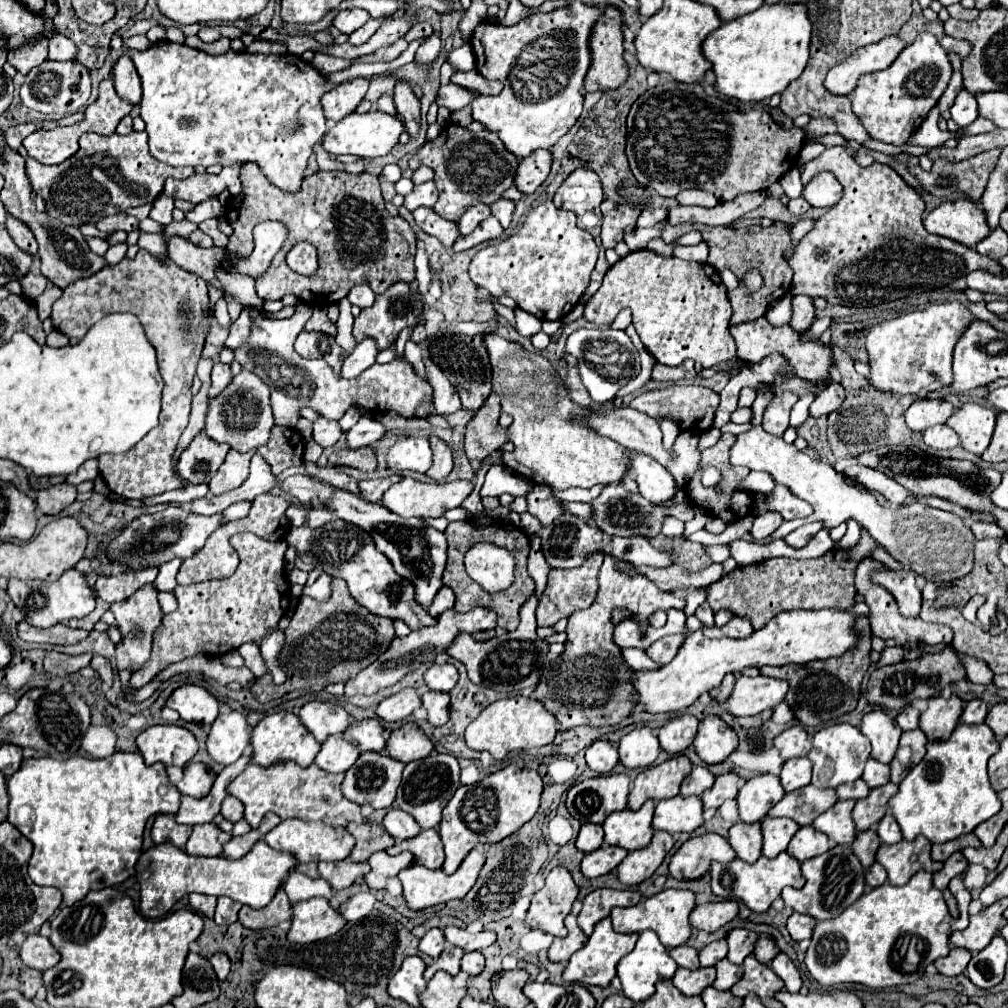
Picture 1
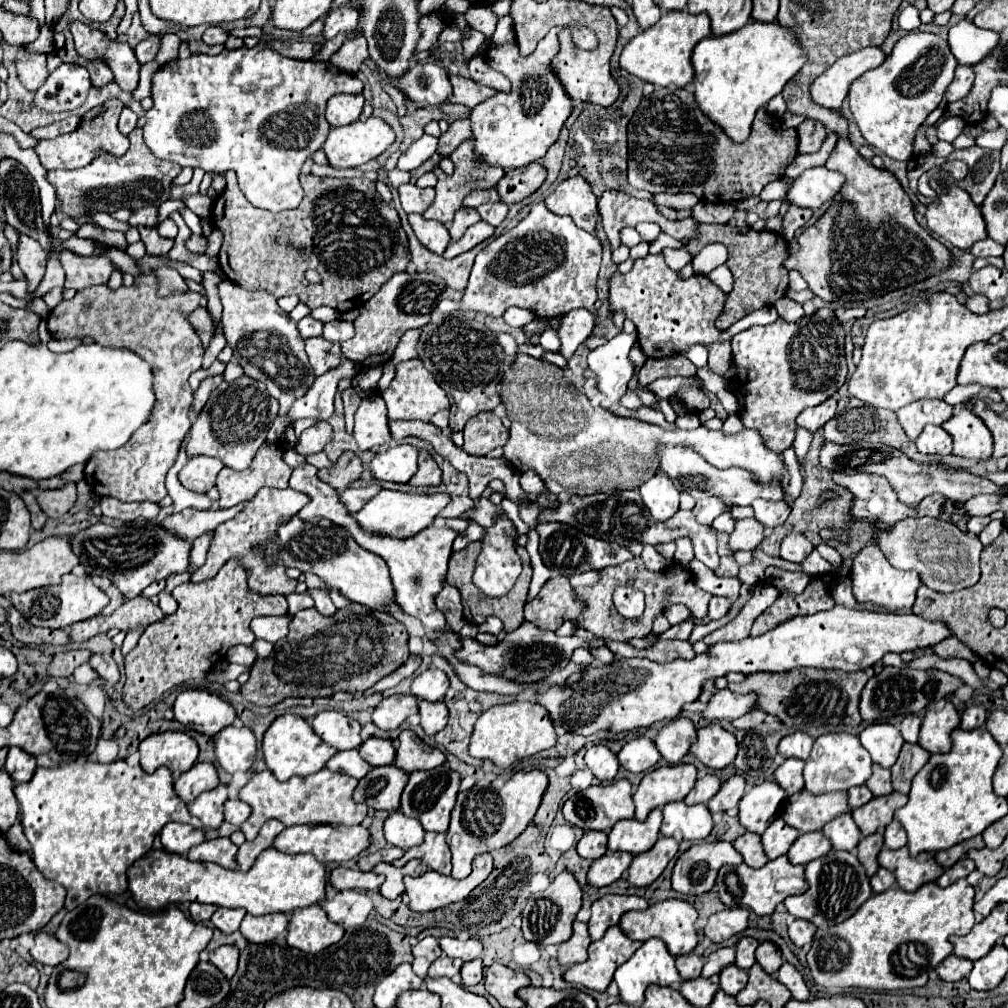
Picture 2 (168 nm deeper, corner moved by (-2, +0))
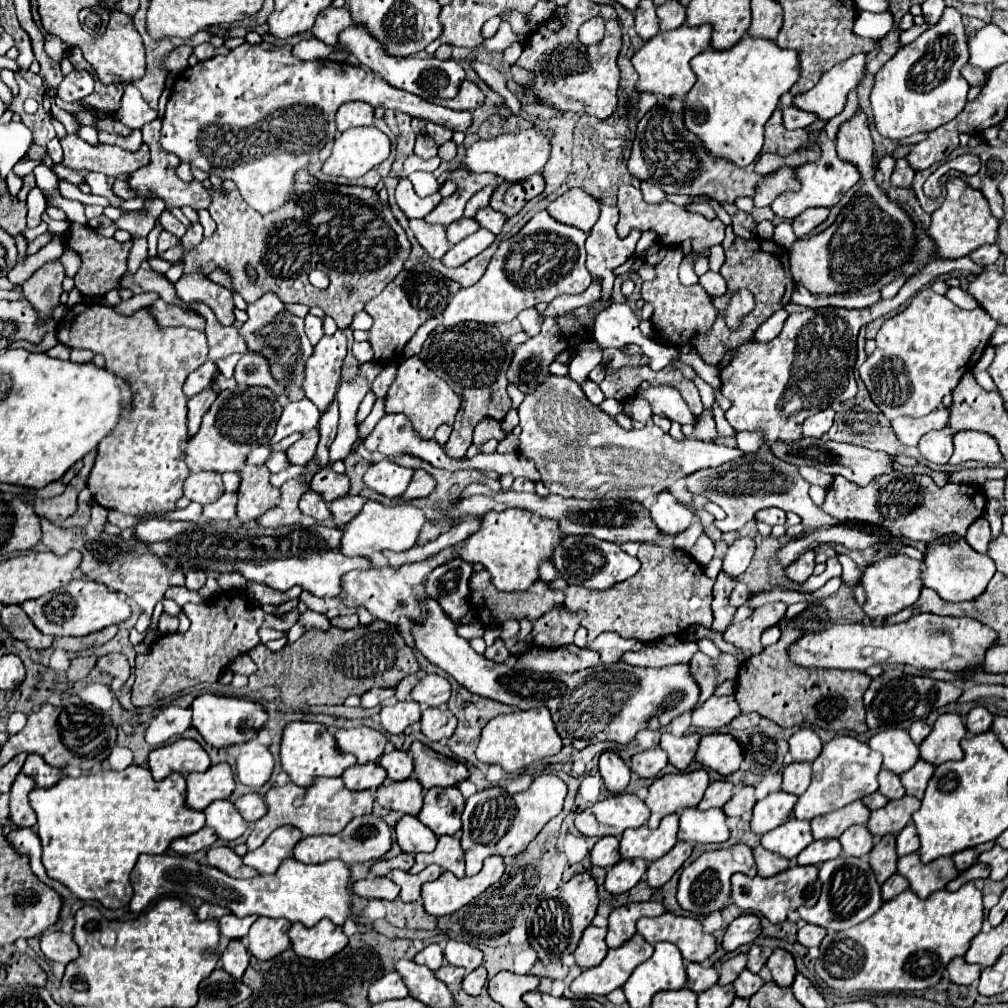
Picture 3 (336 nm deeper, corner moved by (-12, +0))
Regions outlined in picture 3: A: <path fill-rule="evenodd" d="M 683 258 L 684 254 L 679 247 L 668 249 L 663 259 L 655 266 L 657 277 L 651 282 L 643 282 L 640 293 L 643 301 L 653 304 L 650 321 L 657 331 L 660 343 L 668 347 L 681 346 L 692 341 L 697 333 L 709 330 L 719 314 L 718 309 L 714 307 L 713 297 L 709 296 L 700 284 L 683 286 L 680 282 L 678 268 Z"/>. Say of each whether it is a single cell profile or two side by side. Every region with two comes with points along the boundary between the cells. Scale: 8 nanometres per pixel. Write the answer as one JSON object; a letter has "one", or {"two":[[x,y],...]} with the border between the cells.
{"A":"one"}

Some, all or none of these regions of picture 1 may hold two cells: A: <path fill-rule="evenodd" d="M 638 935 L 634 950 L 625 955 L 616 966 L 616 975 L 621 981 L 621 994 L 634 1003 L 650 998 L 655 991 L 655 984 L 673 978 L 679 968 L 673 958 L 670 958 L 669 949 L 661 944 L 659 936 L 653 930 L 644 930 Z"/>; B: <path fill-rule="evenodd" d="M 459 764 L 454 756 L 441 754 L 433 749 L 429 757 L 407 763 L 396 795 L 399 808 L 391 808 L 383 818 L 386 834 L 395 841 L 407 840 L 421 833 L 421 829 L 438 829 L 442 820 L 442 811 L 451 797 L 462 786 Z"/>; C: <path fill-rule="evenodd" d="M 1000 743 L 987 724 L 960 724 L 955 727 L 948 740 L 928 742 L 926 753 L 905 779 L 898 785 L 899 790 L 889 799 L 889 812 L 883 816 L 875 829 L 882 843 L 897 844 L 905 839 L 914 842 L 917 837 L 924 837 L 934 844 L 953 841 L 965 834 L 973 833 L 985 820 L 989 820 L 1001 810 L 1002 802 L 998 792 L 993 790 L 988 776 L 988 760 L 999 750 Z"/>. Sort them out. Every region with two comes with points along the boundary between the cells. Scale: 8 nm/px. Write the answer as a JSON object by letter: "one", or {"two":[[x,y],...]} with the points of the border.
{"A":"one","B":{"two":[[399,809],[403,809],[408,813],[421,828]]},"C":{"two":[[889,812],[899,826],[903,838]]}}

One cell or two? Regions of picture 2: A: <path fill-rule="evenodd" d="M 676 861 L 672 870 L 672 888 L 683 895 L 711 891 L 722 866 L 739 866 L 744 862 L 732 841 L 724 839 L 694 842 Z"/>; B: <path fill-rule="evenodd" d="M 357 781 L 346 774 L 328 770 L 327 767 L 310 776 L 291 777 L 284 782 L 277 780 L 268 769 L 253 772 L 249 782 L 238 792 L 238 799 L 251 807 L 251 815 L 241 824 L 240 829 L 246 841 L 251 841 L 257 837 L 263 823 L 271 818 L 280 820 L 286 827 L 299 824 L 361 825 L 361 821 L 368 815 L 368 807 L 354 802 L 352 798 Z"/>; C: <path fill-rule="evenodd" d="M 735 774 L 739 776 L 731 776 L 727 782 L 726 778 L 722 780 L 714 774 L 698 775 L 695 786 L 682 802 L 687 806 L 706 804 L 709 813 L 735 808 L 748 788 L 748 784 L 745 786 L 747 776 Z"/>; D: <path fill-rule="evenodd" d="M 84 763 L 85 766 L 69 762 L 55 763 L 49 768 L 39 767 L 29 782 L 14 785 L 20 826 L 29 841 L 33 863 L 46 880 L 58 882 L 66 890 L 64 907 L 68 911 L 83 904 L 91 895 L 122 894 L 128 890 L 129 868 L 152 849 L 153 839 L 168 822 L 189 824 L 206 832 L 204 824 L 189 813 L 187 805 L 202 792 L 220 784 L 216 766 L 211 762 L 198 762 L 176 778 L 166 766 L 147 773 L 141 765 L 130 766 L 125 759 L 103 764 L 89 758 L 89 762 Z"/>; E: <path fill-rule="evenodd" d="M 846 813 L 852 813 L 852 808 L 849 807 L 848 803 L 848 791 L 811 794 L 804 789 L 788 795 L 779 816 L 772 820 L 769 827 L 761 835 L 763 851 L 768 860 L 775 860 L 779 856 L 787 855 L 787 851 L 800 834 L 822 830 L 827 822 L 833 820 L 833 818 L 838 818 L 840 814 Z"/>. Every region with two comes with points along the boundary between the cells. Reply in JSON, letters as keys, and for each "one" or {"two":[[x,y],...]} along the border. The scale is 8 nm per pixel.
{"A":"one","B":"one","C":{"two":[[722,780],[720,788],[706,803]]},"D":{"two":[[175,778],[173,781],[174,791],[186,805]]},"E":{"two":[[778,816],[789,825],[800,833]]}}

